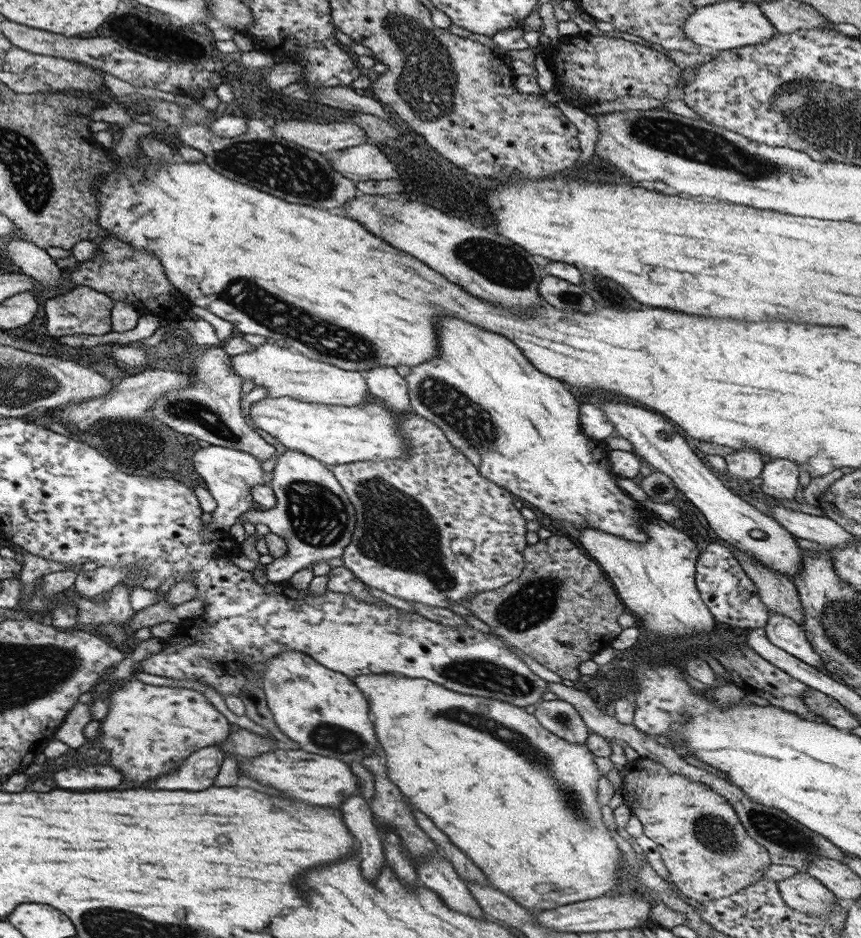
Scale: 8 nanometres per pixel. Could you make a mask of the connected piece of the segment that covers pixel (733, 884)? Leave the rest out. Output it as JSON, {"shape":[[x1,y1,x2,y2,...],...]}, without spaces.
{"shape":[[650,757,628,761,620,772,624,803,640,820,646,836,659,844,670,872,666,880,681,896,697,901,718,899,765,878,764,869,771,864,769,852,748,836,726,797,704,783,672,773]]}

